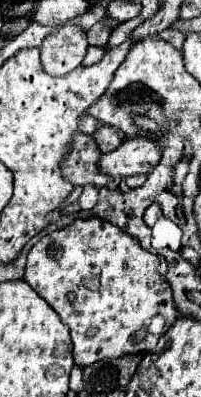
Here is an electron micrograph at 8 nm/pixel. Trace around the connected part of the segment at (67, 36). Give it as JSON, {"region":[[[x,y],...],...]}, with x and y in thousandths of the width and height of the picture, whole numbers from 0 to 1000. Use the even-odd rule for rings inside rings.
{"region":[[[313,63],[224,93],[204,113],[204,164],[264,189],[343,184],[413,154],[433,118],[433,78],[413,68]]]}

